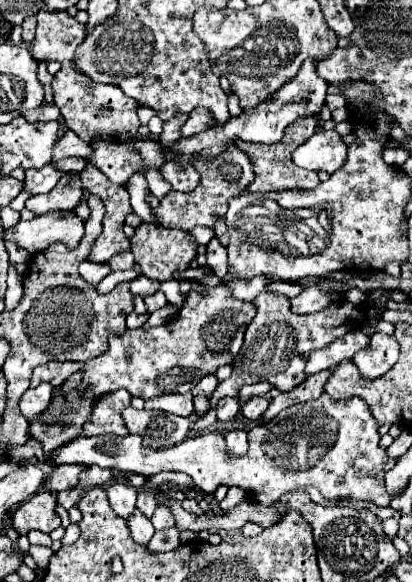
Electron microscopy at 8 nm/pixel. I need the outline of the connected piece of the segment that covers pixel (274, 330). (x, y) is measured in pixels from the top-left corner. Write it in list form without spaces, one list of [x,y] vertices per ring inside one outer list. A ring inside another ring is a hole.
[[[261,293],[253,303],[257,305],[257,315],[247,327],[243,351],[235,357],[231,377],[217,385],[211,397],[211,405],[215,405],[223,397],[237,397],[239,387],[259,381],[269,381],[283,393],[293,391],[307,379],[305,363],[311,351],[329,347],[341,335],[361,329],[361,325],[367,319],[365,309],[349,303],[347,299],[339,299],[331,307],[325,307],[323,311],[311,315],[293,313],[291,299],[279,293]]]

